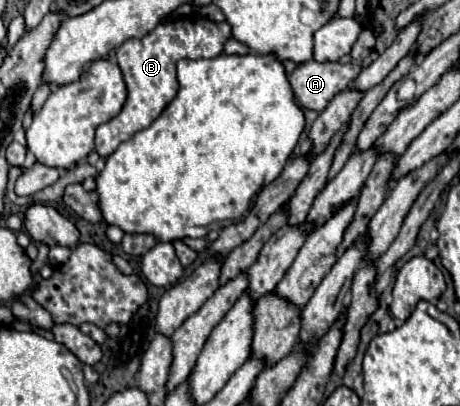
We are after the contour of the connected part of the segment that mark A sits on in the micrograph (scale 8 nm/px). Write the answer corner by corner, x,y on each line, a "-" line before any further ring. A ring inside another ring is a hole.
363,29
363,31
369,33
369,35
365,37
365,33
361,33
359,41
357,41
355,47
353,47
353,59
351,59
351,63
347,63
347,65
341,65
341,63
317,63
317,61
311,59
311,61
307,61
307,63
301,63
301,65
289,75
289,83
291,83
291,87
293,87
293,95
295,95
295,99
297,99
297,103
299,103
301,107
313,109
313,111
321,113
337,93
345,91
345,89
351,85
351,81
353,81
353,79
359,75
359,71
361,71
361,61
363,61
363,57
367,57
369,51
371,51
371,47
373,47
371,41
369,41
371,31
369,31
369,29

